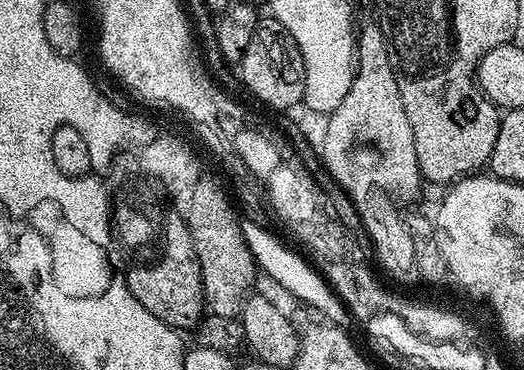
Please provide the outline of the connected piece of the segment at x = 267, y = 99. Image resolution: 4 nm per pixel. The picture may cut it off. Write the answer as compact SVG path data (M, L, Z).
M271 18L261 19L254 30L254 38L250 38L250 46L246 46L246 54L242 54L238 65L244 84L268 108L287 110L304 98L304 63L298 50L298 42L290 38L290 30L282 26L282 22Z

